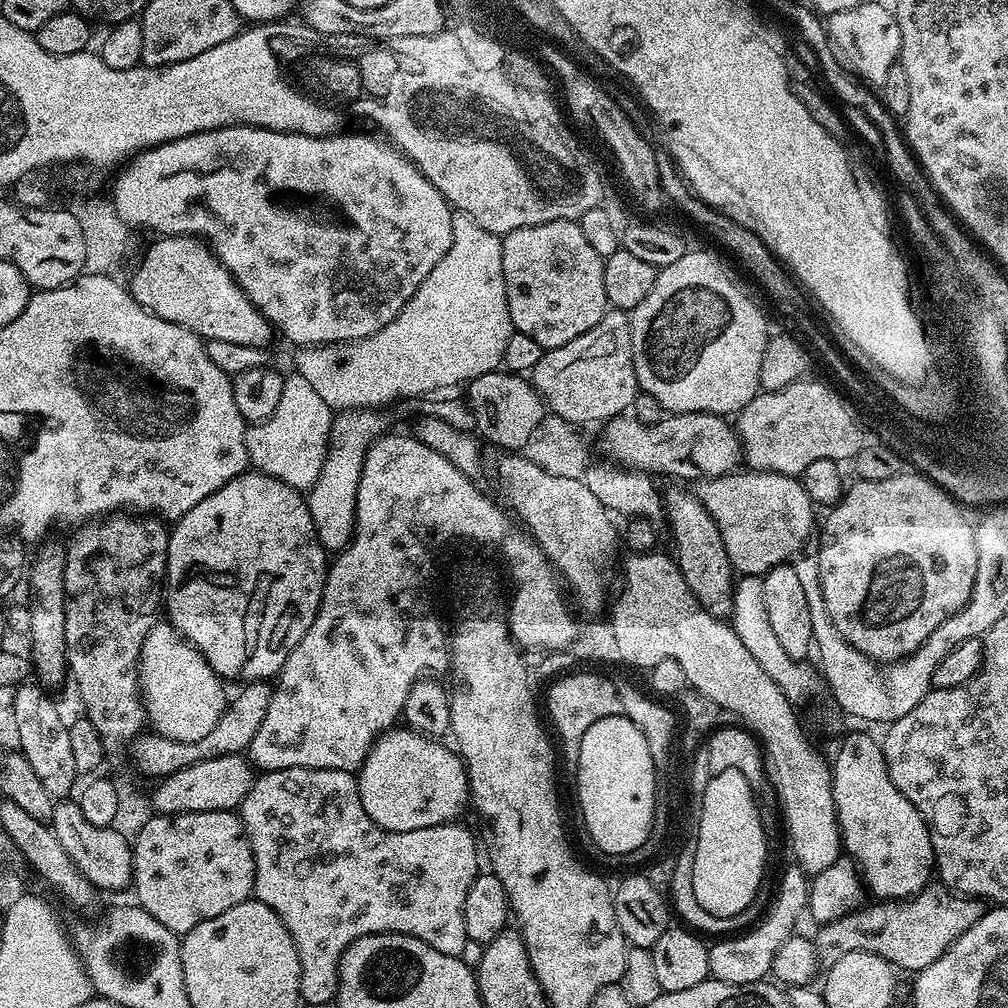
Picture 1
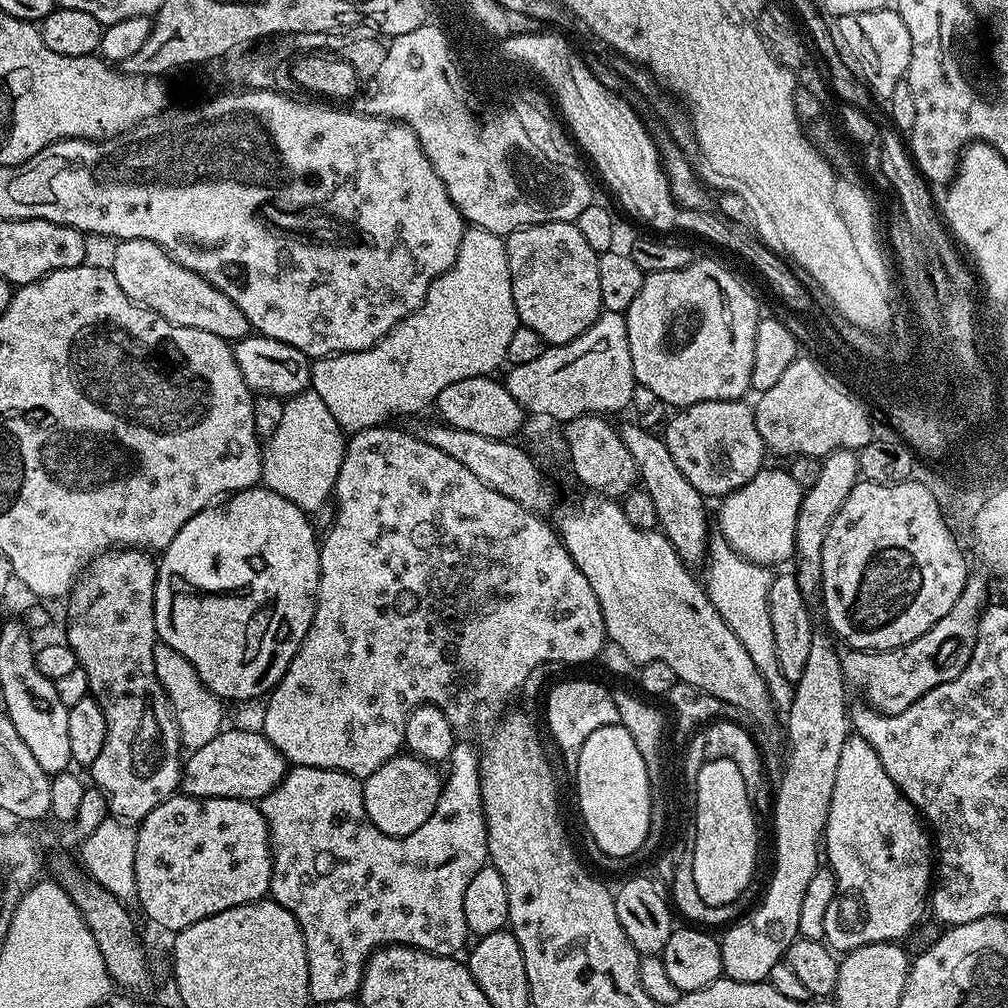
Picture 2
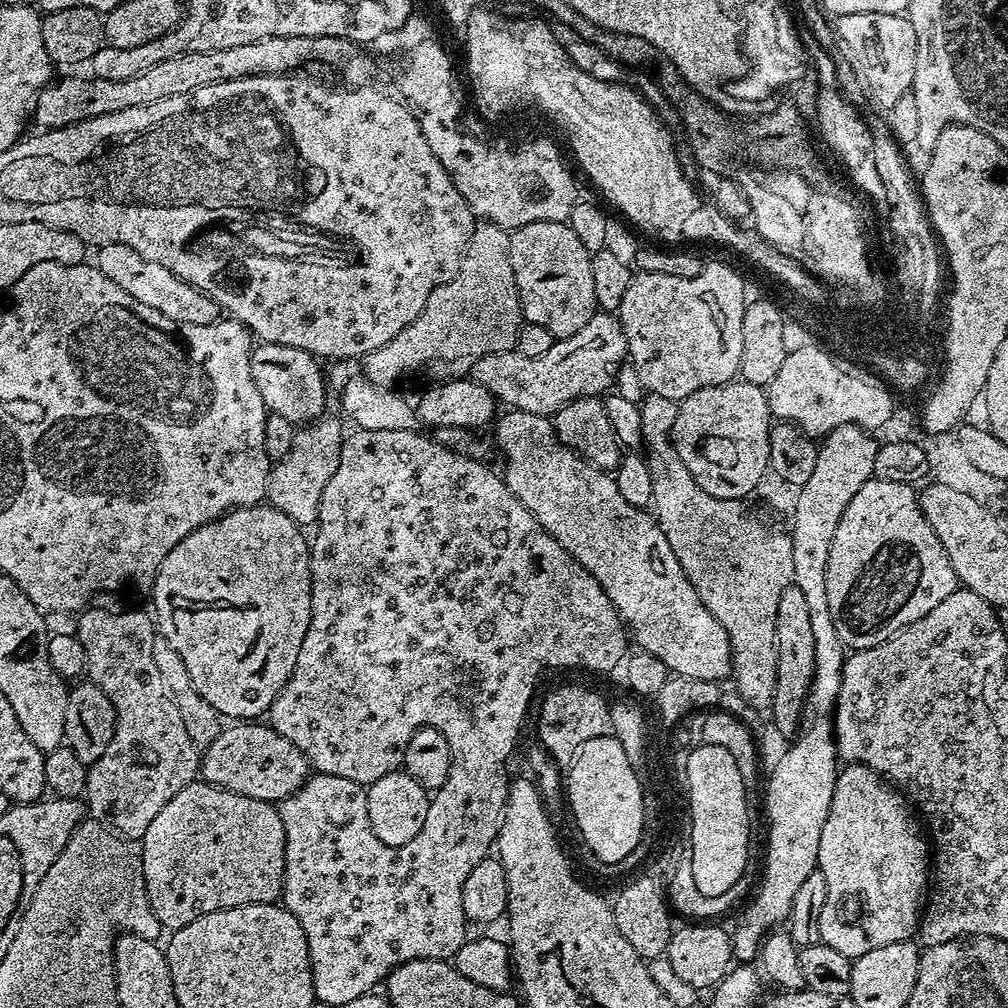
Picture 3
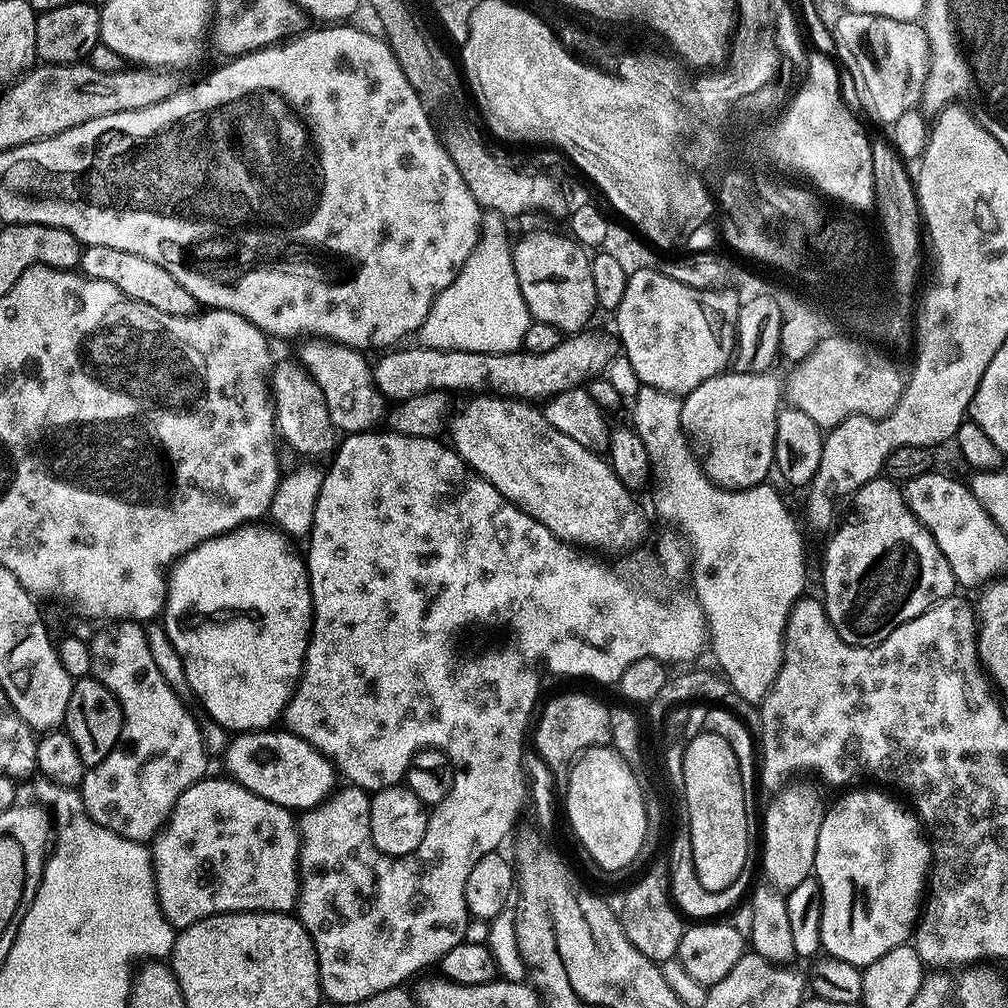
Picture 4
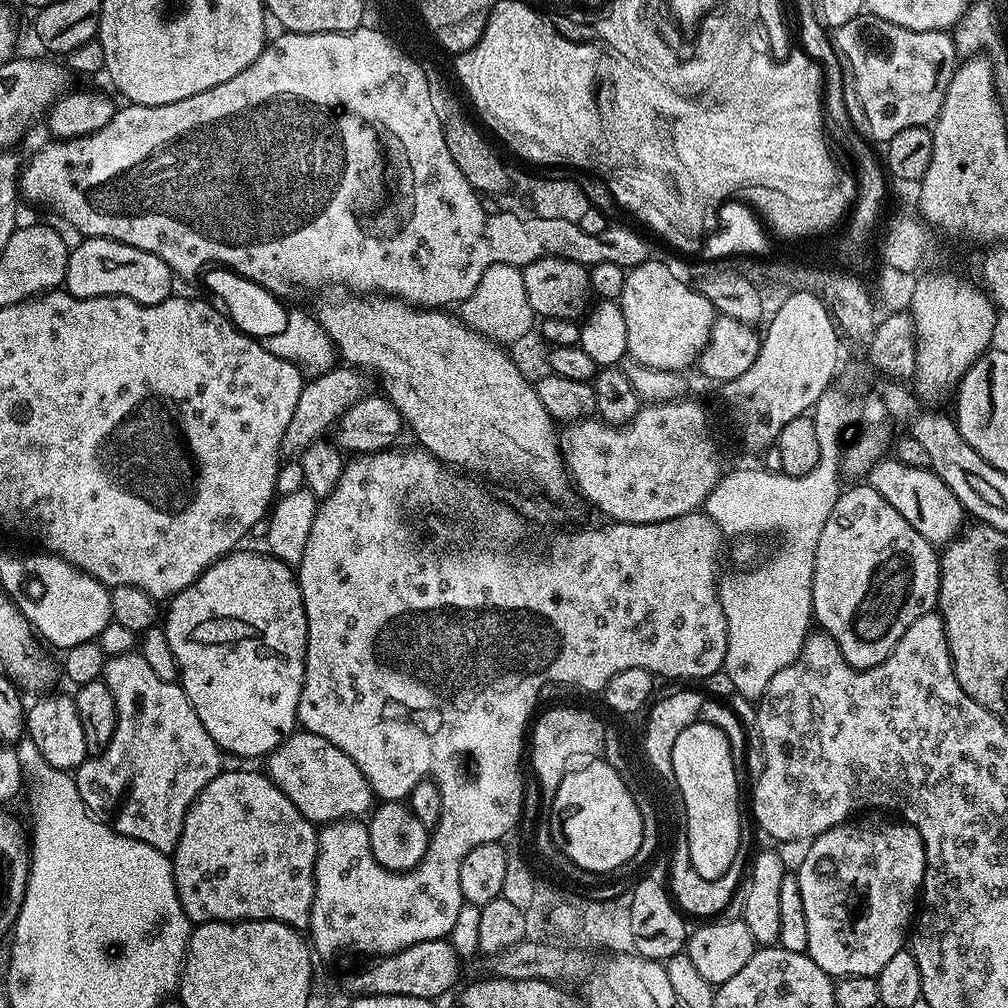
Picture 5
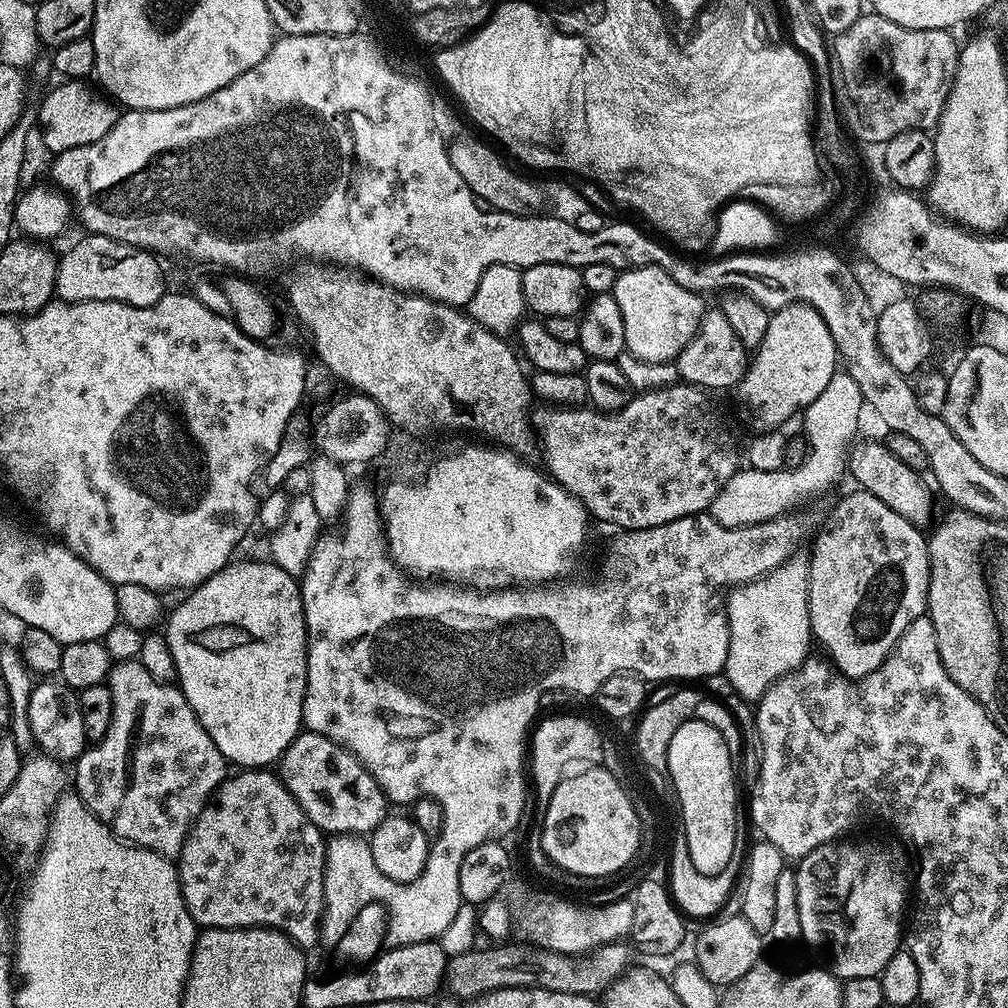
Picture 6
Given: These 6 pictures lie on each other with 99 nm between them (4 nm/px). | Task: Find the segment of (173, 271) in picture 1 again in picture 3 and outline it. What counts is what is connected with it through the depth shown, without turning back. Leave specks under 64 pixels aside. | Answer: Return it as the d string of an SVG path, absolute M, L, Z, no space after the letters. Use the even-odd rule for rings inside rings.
M105 244L99 249L100 252L94 259L95 267L99 268L114 286L122 286L130 298L138 298L138 302L151 306L153 310L158 310L158 314L166 314L179 324L193 324L194 326L206 326L210 322L221 319L222 309L220 305L214 303L205 292L199 292L192 284L177 276L176 273L166 270L158 262L150 262L125 244Z

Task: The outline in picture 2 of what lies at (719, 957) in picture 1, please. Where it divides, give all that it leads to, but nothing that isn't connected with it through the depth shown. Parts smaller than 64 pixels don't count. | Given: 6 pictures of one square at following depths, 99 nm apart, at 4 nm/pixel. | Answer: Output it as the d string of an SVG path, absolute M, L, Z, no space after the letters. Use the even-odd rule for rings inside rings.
M813 631L810 654L806 654L806 670L802 670L802 678L794 682L792 705L786 713L788 761L784 764L780 785L777 788L775 785L774 807L770 812L772 824L776 827L776 865L772 868L768 889L765 890L760 905L752 913L749 911L741 915L735 923L724 928L724 936L719 937L723 975L730 980L751 984L767 981L770 970L774 970L774 966L778 966L787 957L788 948L800 936L798 917L802 911L802 898L806 895L806 885L810 882L810 878L814 878L816 869L822 864L822 833L824 823L828 820L834 778L838 774L838 758L842 754L846 738L850 735L850 704L844 701L844 695L850 692L850 688L844 681L840 652L832 645L833 637L827 631L824 632Z

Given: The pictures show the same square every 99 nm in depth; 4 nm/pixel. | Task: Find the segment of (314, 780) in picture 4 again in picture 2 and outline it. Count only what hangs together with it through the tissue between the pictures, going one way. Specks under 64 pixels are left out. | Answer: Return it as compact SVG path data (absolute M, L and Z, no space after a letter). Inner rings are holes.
M230 728L220 731L211 742L206 742L206 746L191 749L189 756L192 757L189 760L187 757L182 764L179 791L183 795L194 798L238 798L259 802L266 794L270 794L270 790L274 790L274 786L282 782L290 765L284 755L267 740L263 731L247 732L244 728Z

